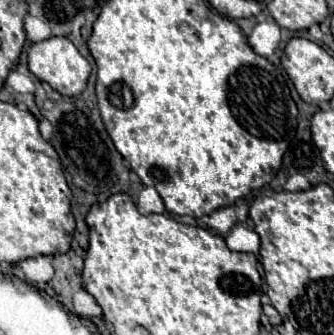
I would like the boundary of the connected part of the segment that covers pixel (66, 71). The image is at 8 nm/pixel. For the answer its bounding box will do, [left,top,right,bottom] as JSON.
[27,38,91,96]

